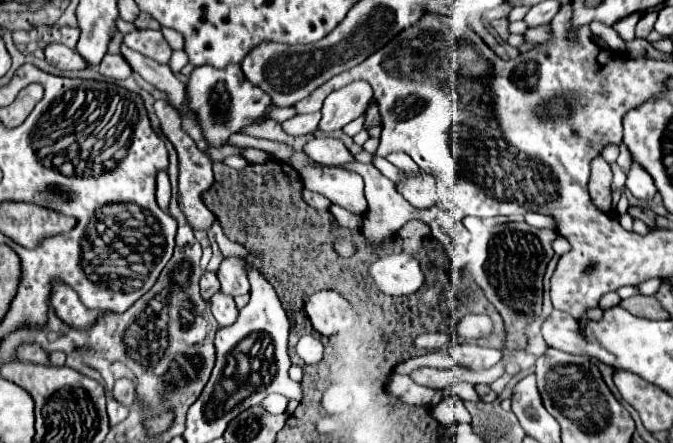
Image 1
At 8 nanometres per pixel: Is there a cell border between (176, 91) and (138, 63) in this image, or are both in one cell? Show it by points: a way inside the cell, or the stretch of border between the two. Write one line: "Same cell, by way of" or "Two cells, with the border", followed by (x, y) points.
Same cell, by way of (157, 77)

